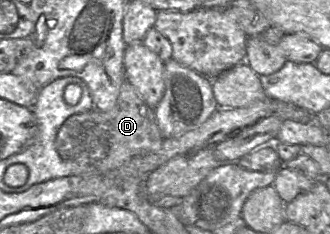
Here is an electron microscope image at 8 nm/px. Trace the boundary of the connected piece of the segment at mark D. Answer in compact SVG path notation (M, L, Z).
M125 80L111 110L101 112L93 108L68 117L57 132L55 147L61 159L72 169L73 175L95 175L118 168L135 155L157 150L163 139L154 109Z

